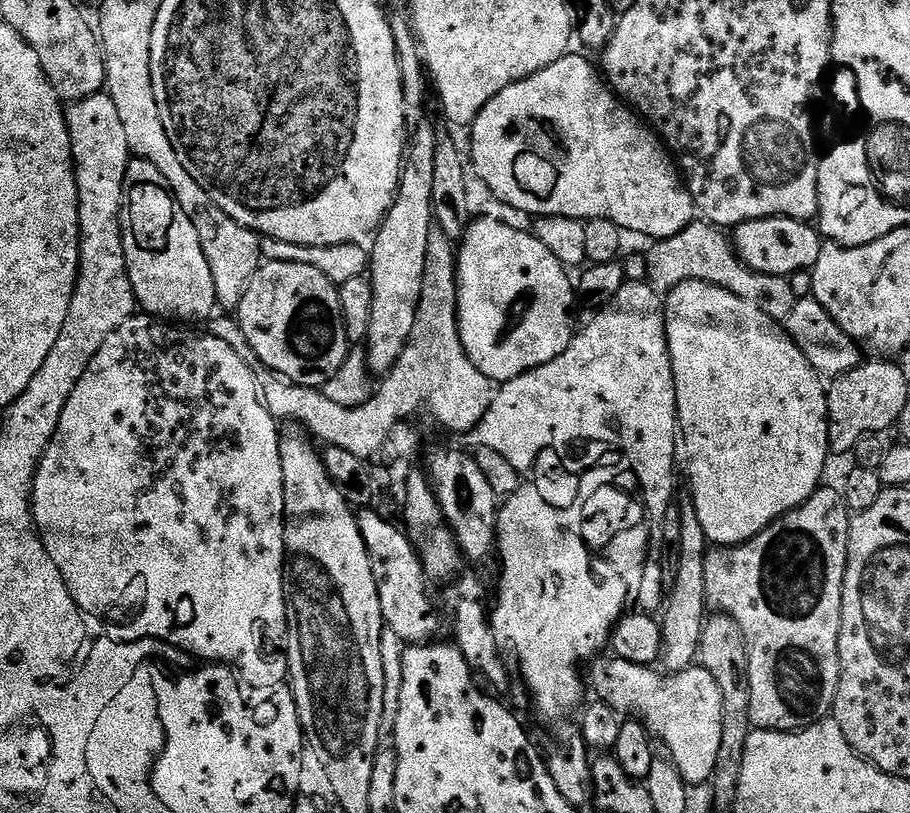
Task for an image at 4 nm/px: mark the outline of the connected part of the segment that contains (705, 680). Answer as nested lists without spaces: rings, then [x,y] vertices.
[[[593,659],[586,668],[586,684],[596,691],[595,699],[610,705],[621,717],[639,720],[655,739],[657,736],[685,784],[709,783],[716,775],[718,750],[722,746],[722,696],[713,676],[699,666],[665,674],[652,666],[604,659]]]

